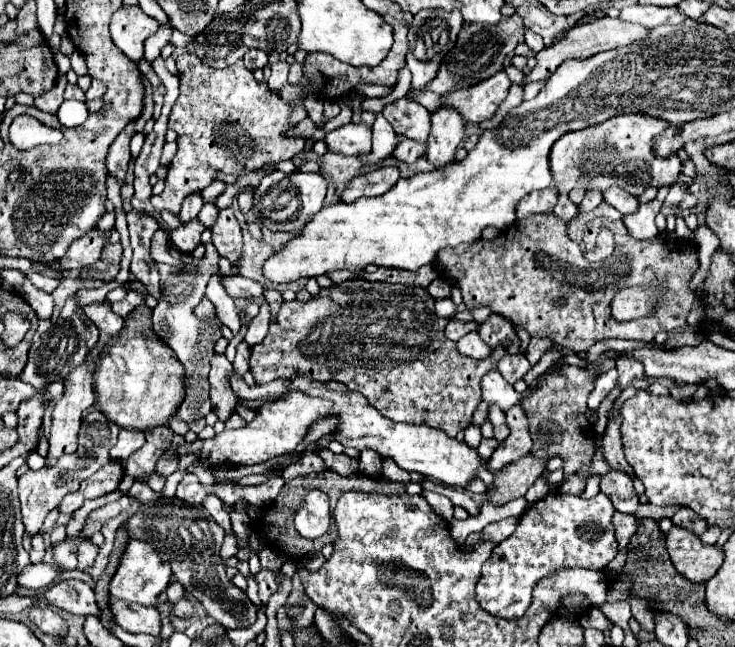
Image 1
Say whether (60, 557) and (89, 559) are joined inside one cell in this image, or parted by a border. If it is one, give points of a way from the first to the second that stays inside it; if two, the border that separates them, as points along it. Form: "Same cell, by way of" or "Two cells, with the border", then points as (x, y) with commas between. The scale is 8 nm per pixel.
Two cells, with the border (78, 568), (78, 546), (79, 543), (81, 543), (81, 541), (84, 541), (86, 539)

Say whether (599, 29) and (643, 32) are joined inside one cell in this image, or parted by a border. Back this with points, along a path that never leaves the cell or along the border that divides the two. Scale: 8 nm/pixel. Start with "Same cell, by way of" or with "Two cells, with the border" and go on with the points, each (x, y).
Same cell, by way of (621, 33)

